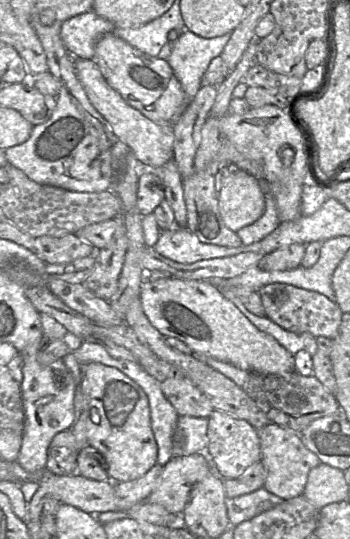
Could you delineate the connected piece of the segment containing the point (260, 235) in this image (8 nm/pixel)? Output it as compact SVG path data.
M266 180L264 194L265 211L263 215L253 224L245 226L236 232L242 241L242 245L248 246L259 242L280 225L275 198Z

